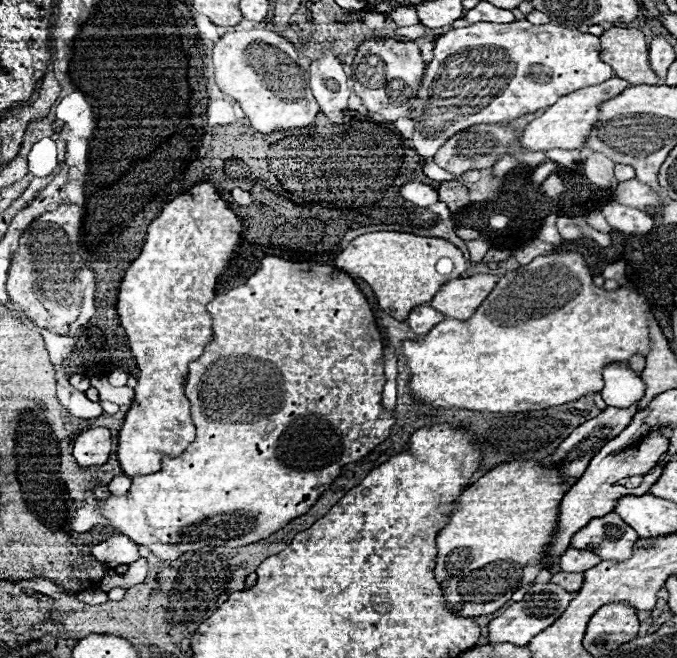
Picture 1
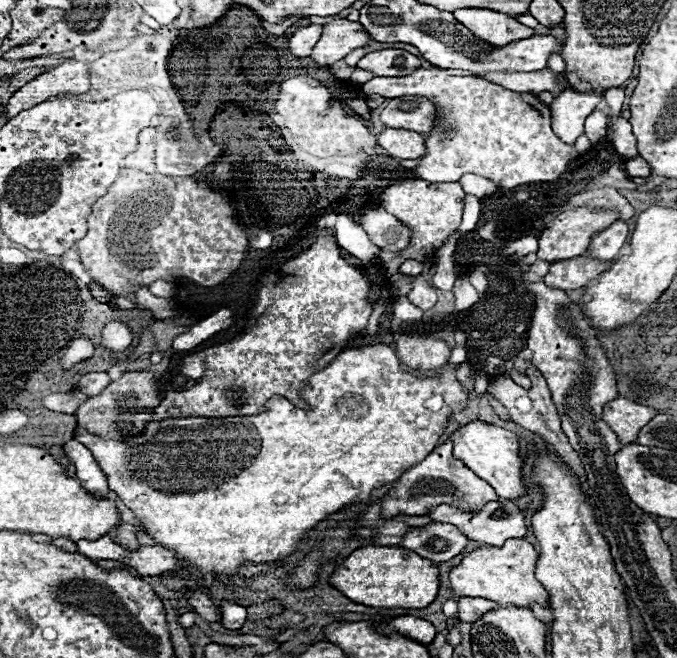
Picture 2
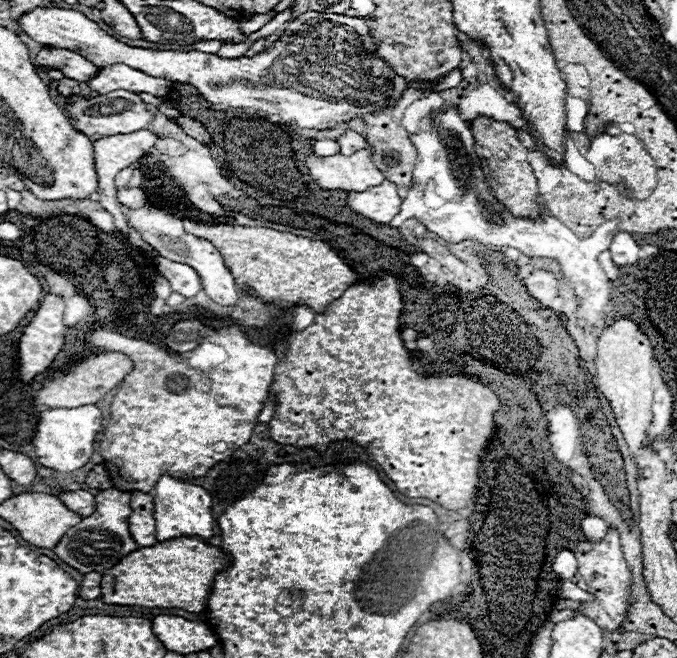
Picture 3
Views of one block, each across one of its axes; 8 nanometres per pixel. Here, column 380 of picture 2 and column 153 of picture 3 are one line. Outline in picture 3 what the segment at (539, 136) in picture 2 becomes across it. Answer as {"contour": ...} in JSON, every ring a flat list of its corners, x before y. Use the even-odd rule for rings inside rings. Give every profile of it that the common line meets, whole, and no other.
{"contour":[[112,64,100,68,100,72,92,80,88,80,88,86,98,94,128,90,128,92,146,92,152,96,166,96,168,90,172,88,172,82,148,76,126,64]]}

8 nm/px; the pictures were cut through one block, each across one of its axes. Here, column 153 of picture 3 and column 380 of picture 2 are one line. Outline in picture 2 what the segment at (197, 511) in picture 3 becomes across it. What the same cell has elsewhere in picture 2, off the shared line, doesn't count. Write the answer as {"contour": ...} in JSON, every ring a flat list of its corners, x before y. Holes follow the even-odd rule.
{"contour":[[444,442,442,446,434,448,420,464,414,464,408,468,394,484,384,486,376,496,372,496,368,502,378,500,378,496,384,496,382,500,382,516,390,518,396,514,408,514,408,516,422,516,430,508,438,504,448,504,462,508,464,512,474,512,488,502,496,502,498,494,486,480,478,478,470,468,466,468,460,460,452,456,452,442]]}

